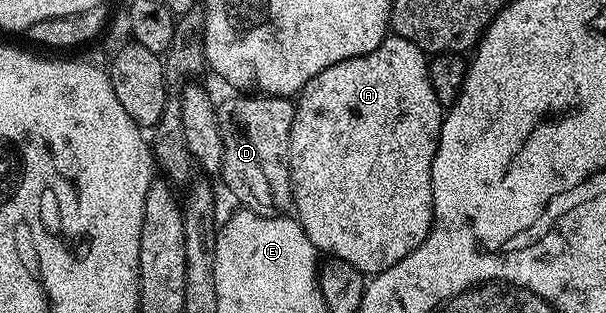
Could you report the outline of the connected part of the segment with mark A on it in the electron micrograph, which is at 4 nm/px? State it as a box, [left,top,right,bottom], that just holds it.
[288,35,446,275]

